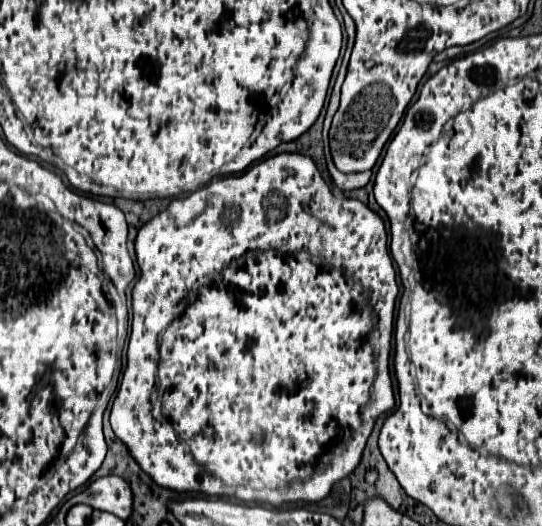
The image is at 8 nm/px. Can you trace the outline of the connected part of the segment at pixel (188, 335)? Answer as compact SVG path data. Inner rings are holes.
M282 153L282 155L274 155L270 159L264 159L256 165L252 165L248 171L240 173L240 175L228 175L228 177L220 177L214 179L212 183L208 183L204 189L190 193L188 197L182 199L174 199L166 213L158 213L152 221L148 221L136 237L136 259L140 265L140 279L134 285L132 291L132 329L130 329L130 339L128 339L128 367L124 371L120 389L116 393L116 399L112 403L112 413L110 413L110 423L112 429L116 433L116 437L120 441L124 441L132 453L132 457L136 459L136 463L160 485L172 491L196 491L196 493L206 493L206 495L240 495L242 501L258 501L258 503L270 503L270 505L282 505L286 501L322 501L332 485L340 479L344 479L346 475L350 475L350 471L354 471L354 467L360 463L362 451L366 447L366 439L374 427L374 421L380 413L390 411L394 407L394 393L392 393L392 379L388 373L388 355L390 355L390 339L392 339L392 319L394 319L394 303L398 297L398 285L396 285L396 273L394 273L394 265L392 259L388 255L386 249L386 229L384 229L384 221L370 211L364 203L356 201L356 199L336 199L332 195L332 191L328 189L328 185L324 183L320 171L316 169L314 161L306 155L298 155L298 153Z

